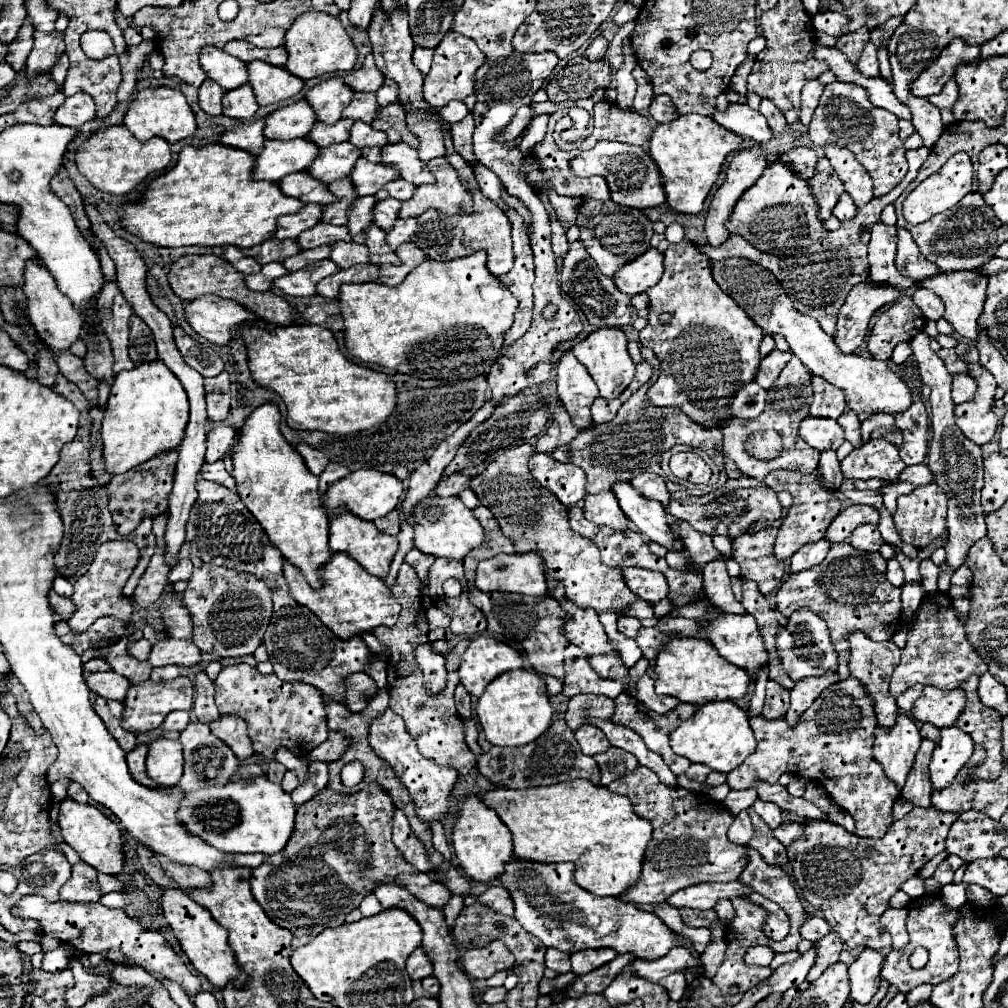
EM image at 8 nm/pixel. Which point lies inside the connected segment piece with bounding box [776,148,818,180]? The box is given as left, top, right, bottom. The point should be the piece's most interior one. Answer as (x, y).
(802, 160)

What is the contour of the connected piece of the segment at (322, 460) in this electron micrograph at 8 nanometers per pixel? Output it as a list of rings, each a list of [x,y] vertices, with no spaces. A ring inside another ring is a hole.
[[[298,444],[298,446],[296,446],[296,452],[304,458],[308,470],[310,470],[314,476],[320,476],[320,474],[324,472],[324,468],[326,468],[326,464],[328,464],[328,458],[324,456],[323,452],[314,450],[314,448],[306,446],[306,444]]]

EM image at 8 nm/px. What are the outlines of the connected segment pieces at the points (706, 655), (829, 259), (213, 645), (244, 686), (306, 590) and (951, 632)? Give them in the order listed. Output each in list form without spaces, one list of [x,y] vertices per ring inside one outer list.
[[[678,638],[670,640],[666,648],[658,652],[654,662],[656,668],[656,692],[664,696],[674,696],[682,702],[704,706],[708,702],[718,700],[738,700],[746,694],[750,686],[750,676],[744,668],[738,668],[726,662],[718,650],[710,644],[710,640],[702,638]]]
[[[892,190],[886,196],[872,198],[870,204],[866,204],[864,208],[858,208],[858,212],[852,220],[842,222],[842,226],[838,230],[834,230],[826,238],[814,242],[810,248],[796,252],[794,256],[774,256],[774,254],[766,254],[760,250],[752,250],[752,246],[744,244],[744,240],[740,240],[738,256],[750,258],[756,264],[768,268],[780,280],[780,284],[786,290],[786,294],[790,296],[794,308],[802,314],[816,318],[822,330],[826,330],[828,334],[834,334],[836,316],[838,316],[848,292],[856,284],[864,282],[868,278],[868,260],[866,258],[868,258],[870,228],[872,228],[872,224],[876,224],[880,220],[880,212],[884,210],[884,206],[892,204],[900,194],[902,194],[902,190]]]
[[[200,564],[194,568],[182,592],[182,602],[192,616],[192,642],[202,652],[220,658],[252,654],[262,644],[262,636],[272,616],[272,590],[264,580],[216,564]]]
[[[236,664],[222,668],[215,685],[215,704],[220,716],[240,716],[246,720],[254,752],[274,758],[276,750],[286,748],[296,756],[310,754],[318,744],[328,738],[326,710],[320,690],[310,684],[290,684],[278,680],[274,674],[260,674],[248,664]]]
[[[332,554],[332,560],[322,570],[324,586],[320,590],[310,588],[306,584],[306,578],[298,568],[294,568],[290,562],[284,562],[284,578],[290,586],[290,596],[312,610],[322,624],[326,624],[338,638],[348,640],[350,636],[360,636],[364,632],[372,632],[378,626],[392,628],[400,616],[400,604],[394,600],[390,588],[378,580],[376,576],[370,576],[362,566],[358,566],[348,554]]]
[[[926,596],[914,614],[914,626],[908,632],[908,644],[902,650],[902,660],[896,666],[892,680],[890,680],[890,694],[900,696],[908,686],[922,684],[922,686],[936,686],[940,690],[954,690],[958,688],[968,676],[984,674],[988,670],[986,662],[978,656],[976,648],[966,640],[964,626],[956,616],[954,606],[946,596],[936,596],[934,602],[938,612],[926,612]]]

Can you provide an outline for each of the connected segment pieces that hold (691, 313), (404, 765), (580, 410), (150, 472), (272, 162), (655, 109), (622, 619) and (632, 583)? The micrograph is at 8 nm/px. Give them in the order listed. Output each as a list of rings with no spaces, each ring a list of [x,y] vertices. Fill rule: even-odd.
[[[686,238],[680,244],[670,244],[664,254],[662,280],[646,294],[650,298],[650,318],[648,326],[640,332],[640,342],[642,346],[654,350],[660,360],[660,378],[658,384],[652,384],[652,388],[648,390],[648,400],[656,406],[678,406],[702,426],[720,426],[726,418],[730,418],[730,414],[720,408],[732,402],[734,394],[738,392],[732,388],[754,380],[754,374],[760,364],[760,342],[764,338],[762,328],[752,322],[752,318],[728,294],[720,290],[720,286],[712,278],[708,256],[702,254]],[[664,312],[670,312],[672,316],[668,324],[660,324],[658,320],[658,316]]]
[[[390,708],[386,710],[386,714],[378,716],[372,722],[368,740],[370,740],[370,746],[374,748],[374,752],[394,768],[400,782],[408,788],[410,798],[416,804],[418,818],[422,822],[426,822],[428,826],[432,826],[432,822],[442,822],[450,812],[448,798],[450,798],[452,788],[454,788],[460,774],[454,768],[438,766],[438,764],[434,764],[434,760],[422,756],[414,744],[414,738],[408,734],[404,720],[396,712],[392,712]]]
[[[570,350],[564,352],[560,364],[556,366],[556,380],[558,380],[558,396],[570,414],[574,426],[580,430],[590,430],[594,426],[590,408],[598,398],[598,388],[586,368],[578,364]]]
[[[168,452],[162,456],[156,456],[138,468],[132,468],[126,474],[118,474],[110,480],[108,494],[110,494],[110,512],[114,518],[114,526],[122,536],[128,536],[144,516],[158,516],[166,512],[168,494],[174,482],[174,464],[178,462],[178,452]]]
[[[306,138],[296,140],[266,140],[262,152],[256,156],[254,180],[276,182],[286,174],[302,172],[318,156],[318,146]]]
[[[666,94],[656,96],[650,104],[650,114],[656,122],[672,122],[674,118],[678,118],[678,114],[674,112],[674,106],[670,102],[670,98]]]
[[[618,616],[618,632],[628,636],[628,638],[636,638],[638,630],[640,630],[640,620],[630,618],[630,616]]]
[[[622,568],[622,576],[626,586],[646,602],[658,602],[668,596],[666,578],[660,572],[644,570],[644,568]]]

